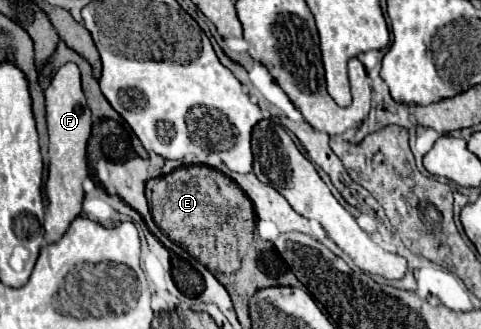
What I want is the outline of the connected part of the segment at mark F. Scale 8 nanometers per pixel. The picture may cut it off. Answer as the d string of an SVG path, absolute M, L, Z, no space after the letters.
M67 63L55 73L45 91L45 103L49 125L49 205L45 209L45 239L53 243L81 213L83 179L87 177L85 147L91 135L91 109L85 103L79 69L75 63Z

